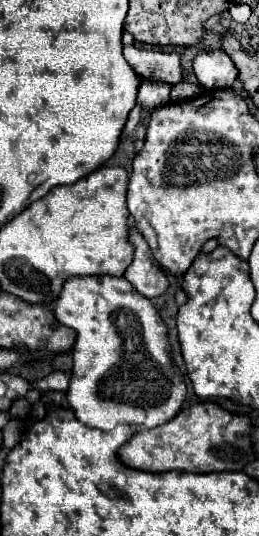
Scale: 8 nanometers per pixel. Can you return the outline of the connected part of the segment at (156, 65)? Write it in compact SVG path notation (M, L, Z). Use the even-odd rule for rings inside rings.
M134 46L124 48L124 58L126 62L134 68L138 76L150 82L166 82L166 84L178 84L182 76L182 66L180 66L180 54L176 52L150 52L150 50L140 50Z

